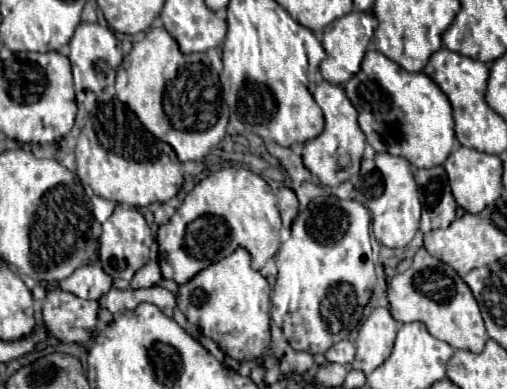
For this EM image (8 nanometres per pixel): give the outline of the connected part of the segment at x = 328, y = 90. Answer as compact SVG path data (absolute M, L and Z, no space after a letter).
M330 82L317 83L311 89L314 100L318 102L318 106L322 108L324 112L324 120L326 120L326 126L324 126L324 132L320 136L316 136L314 140L308 140L304 144L304 150L302 150L302 160L304 160L304 166L314 174L318 176L318 180L322 184L328 184L332 188L340 186L342 182L346 182L348 178L352 178L354 174L358 174L358 164L362 160L362 152L364 152L364 144L366 144L366 138L362 134L362 130L358 128L358 112L356 108L350 104L350 100L346 98L346 92L342 86L338 84L330 84Z

